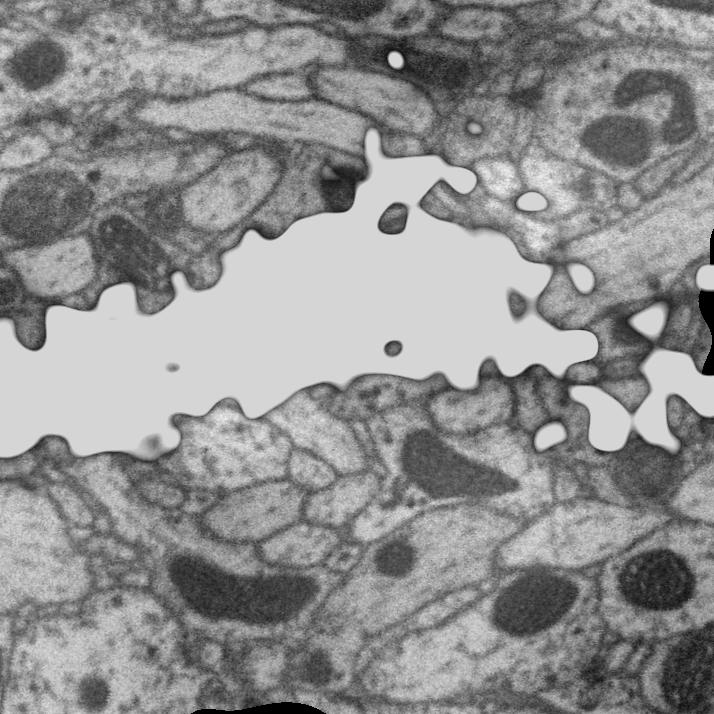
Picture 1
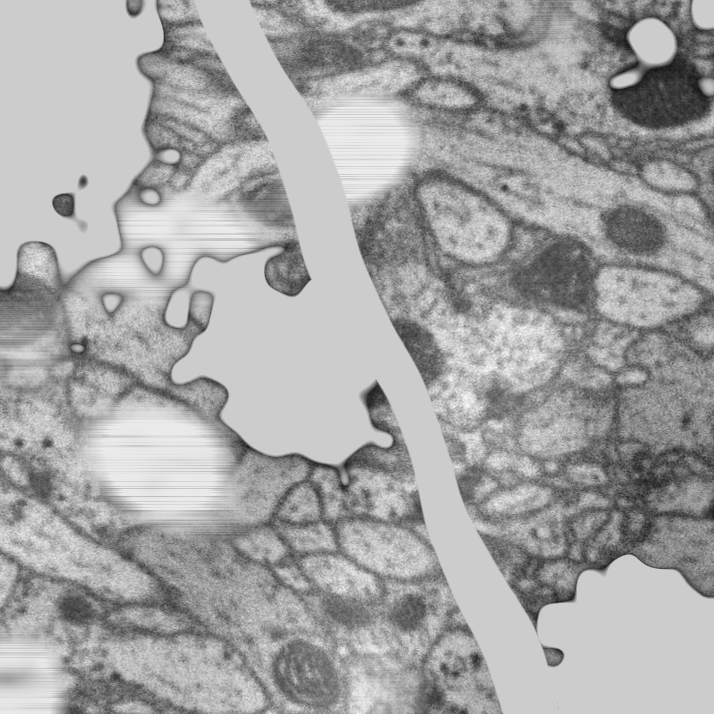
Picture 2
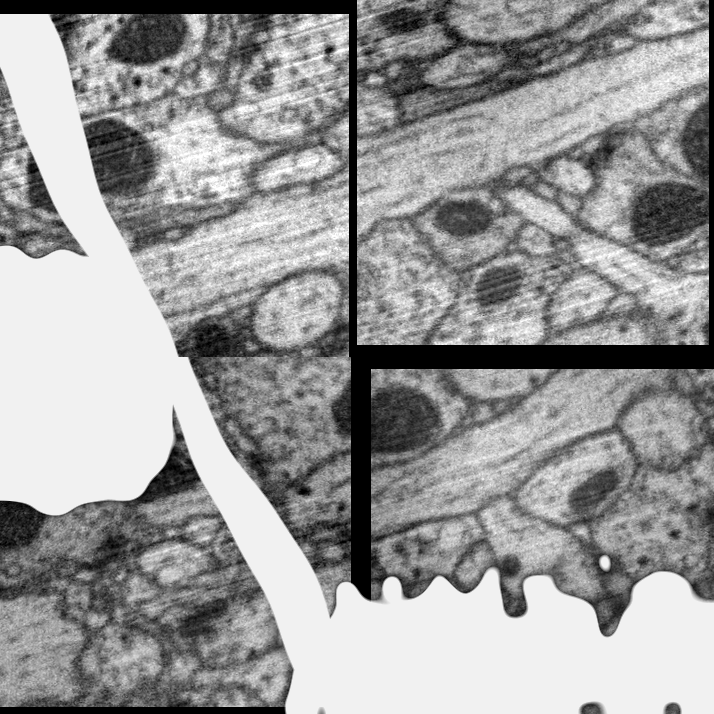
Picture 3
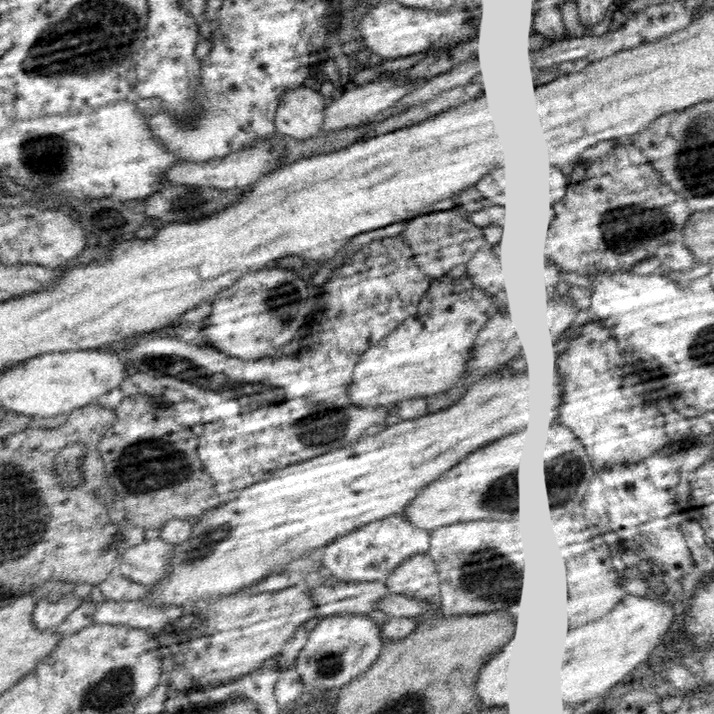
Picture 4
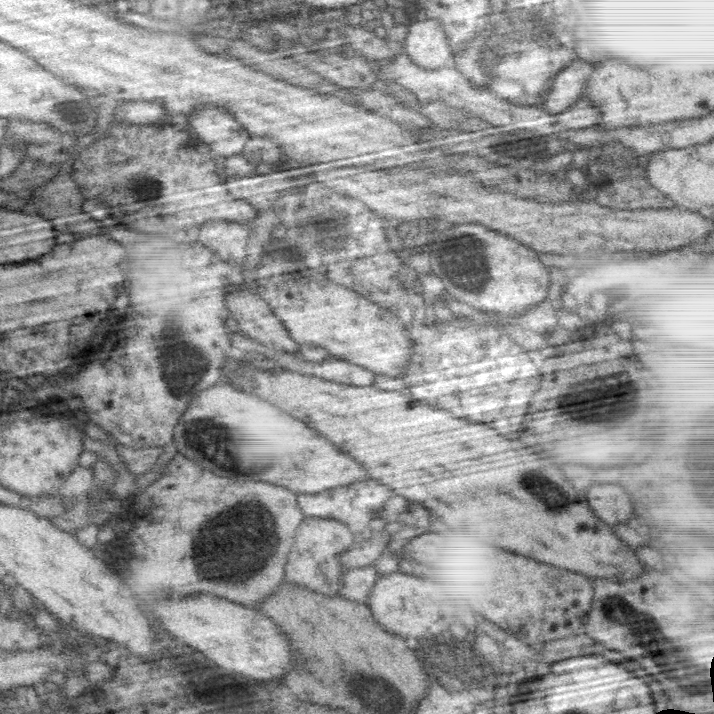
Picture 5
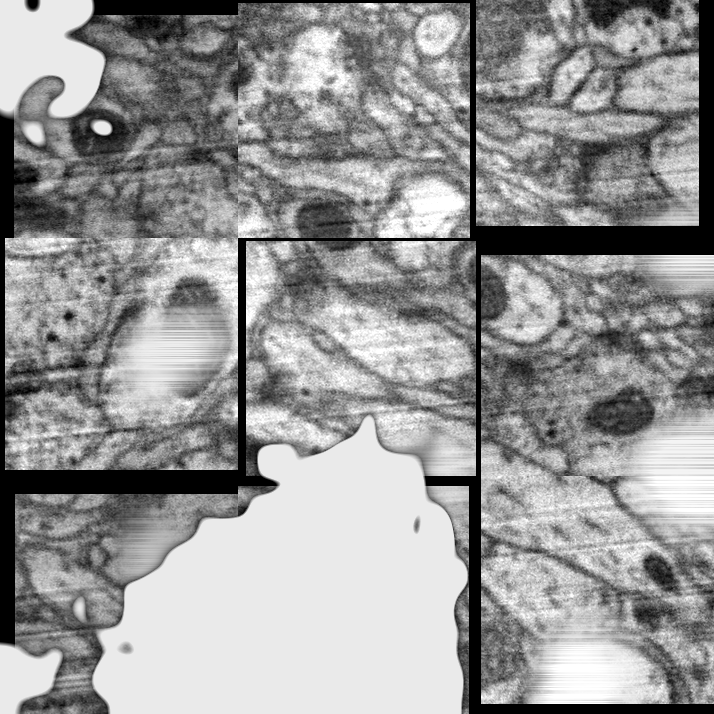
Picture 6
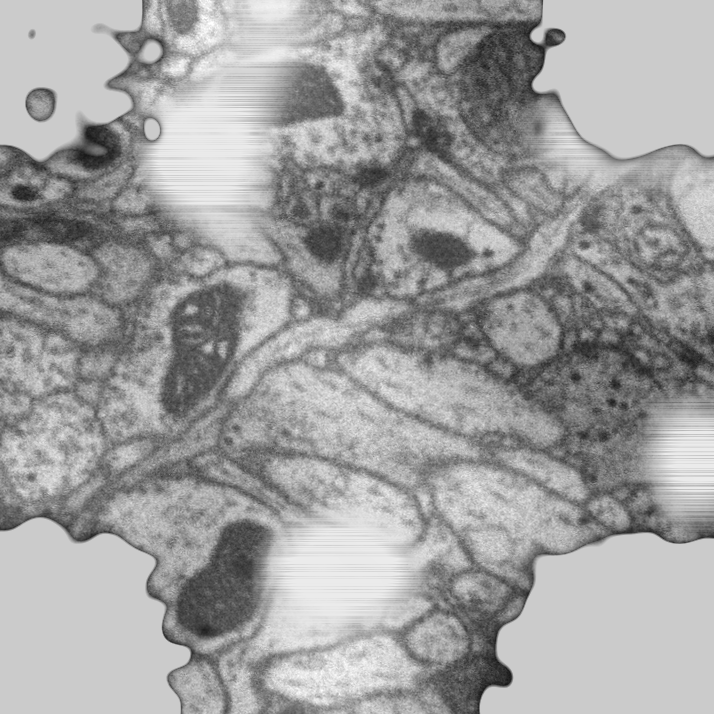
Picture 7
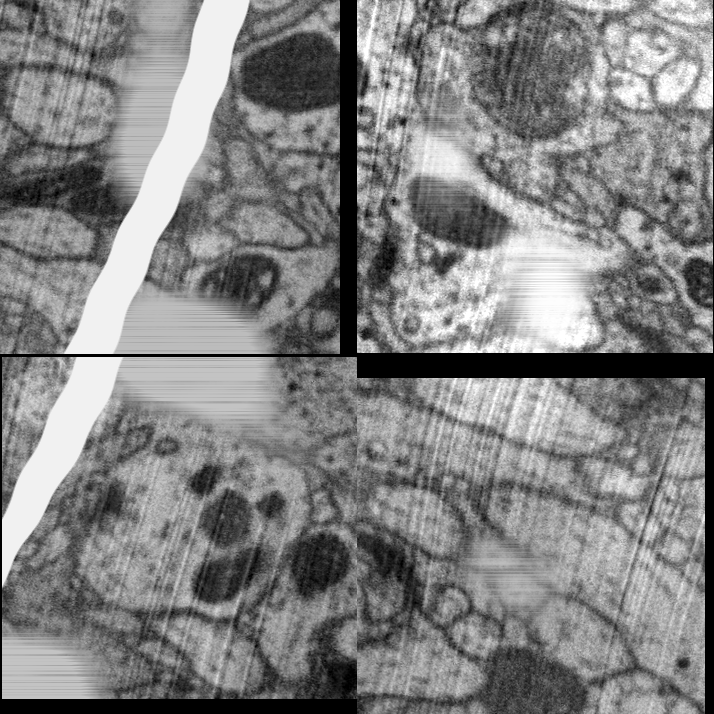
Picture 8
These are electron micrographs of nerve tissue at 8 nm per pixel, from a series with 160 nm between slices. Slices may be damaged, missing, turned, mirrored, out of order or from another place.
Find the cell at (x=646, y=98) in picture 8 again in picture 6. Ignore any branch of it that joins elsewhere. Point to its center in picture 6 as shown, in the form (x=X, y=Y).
(x=568, y=77)

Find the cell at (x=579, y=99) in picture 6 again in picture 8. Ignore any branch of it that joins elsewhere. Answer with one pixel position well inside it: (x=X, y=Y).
(x=670, y=86)

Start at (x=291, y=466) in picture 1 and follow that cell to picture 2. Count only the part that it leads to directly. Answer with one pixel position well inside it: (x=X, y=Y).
(x=303, y=505)

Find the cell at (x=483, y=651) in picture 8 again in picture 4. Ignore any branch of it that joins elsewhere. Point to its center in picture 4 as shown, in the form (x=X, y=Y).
(x=340, y=648)

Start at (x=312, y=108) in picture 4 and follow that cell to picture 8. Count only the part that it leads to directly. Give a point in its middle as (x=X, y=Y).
(x=479, y=9)

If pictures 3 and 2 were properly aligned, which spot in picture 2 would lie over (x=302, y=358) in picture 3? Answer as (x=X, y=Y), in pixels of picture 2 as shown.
(x=482, y=312)

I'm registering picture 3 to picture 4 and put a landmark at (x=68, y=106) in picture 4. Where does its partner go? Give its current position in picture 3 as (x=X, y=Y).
(x=125, y=104)

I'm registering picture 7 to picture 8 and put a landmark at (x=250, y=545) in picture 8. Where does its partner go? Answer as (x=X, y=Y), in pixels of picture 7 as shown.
(x=228, y=582)

